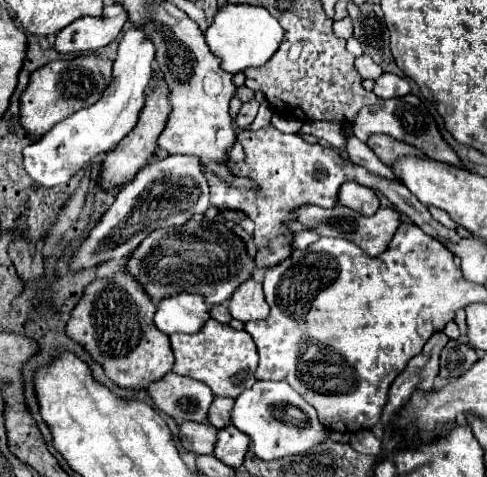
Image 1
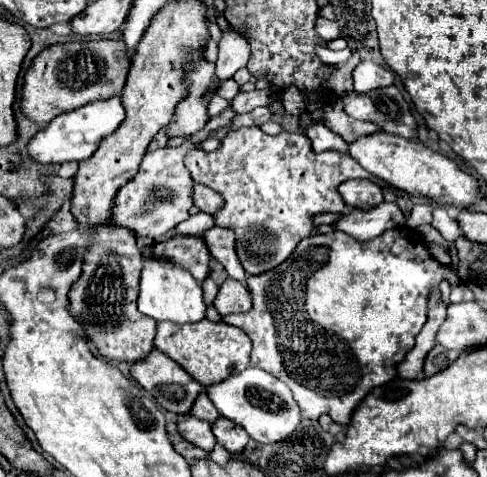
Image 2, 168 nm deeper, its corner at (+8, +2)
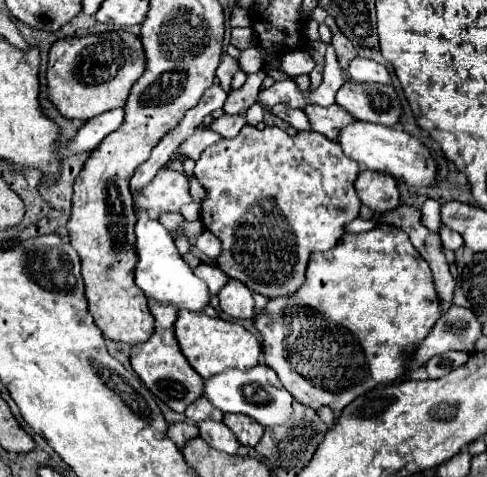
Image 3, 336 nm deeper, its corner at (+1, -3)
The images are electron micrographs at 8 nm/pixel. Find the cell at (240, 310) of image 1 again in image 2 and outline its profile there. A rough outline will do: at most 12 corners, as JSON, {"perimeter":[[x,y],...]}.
{"perimeter":[[226,278],[214,306],[222,316],[248,312],[250,292],[238,280]]}

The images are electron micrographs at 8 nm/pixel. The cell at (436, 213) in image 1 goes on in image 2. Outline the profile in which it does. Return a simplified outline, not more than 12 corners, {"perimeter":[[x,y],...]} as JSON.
{"perimeter":[[444,208],[434,210],[432,226],[448,242],[460,236],[460,228]]}

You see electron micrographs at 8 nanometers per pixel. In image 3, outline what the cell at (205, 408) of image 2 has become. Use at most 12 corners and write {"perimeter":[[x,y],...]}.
{"perimeter":[[199,397],[185,411],[185,417],[199,423],[221,421],[223,413],[205,397]]}

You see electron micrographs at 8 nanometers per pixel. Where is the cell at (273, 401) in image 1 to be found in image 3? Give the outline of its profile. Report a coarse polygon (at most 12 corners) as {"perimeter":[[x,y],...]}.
{"perimeter":[[267,365],[205,381],[223,413],[287,423],[291,393]]}

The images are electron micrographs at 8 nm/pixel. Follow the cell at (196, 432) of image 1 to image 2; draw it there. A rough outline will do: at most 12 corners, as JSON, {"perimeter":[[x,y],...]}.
{"perimeter":[[192,416],[178,422],[182,438],[206,452],[216,444],[212,424]]}

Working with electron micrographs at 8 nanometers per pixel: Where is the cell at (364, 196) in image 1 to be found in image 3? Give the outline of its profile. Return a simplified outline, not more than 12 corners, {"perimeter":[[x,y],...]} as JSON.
{"perimeter":[[361,171],[355,189],[377,215],[399,205],[397,183],[389,175]]}

